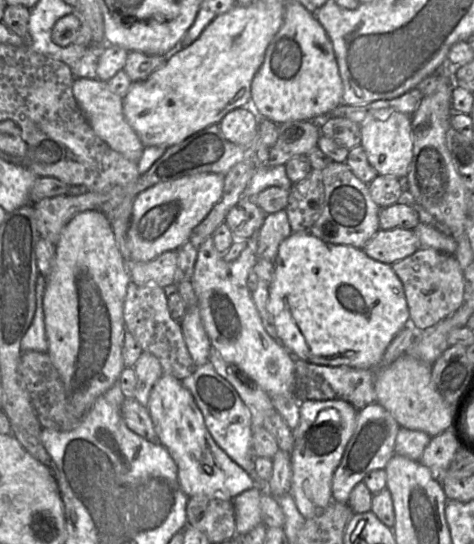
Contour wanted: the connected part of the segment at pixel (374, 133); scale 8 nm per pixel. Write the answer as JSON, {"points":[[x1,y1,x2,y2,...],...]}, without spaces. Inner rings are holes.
{"points":[[392,112,386,119,368,119,361,125,361,145,379,175,405,179,413,157,412,117]]}

